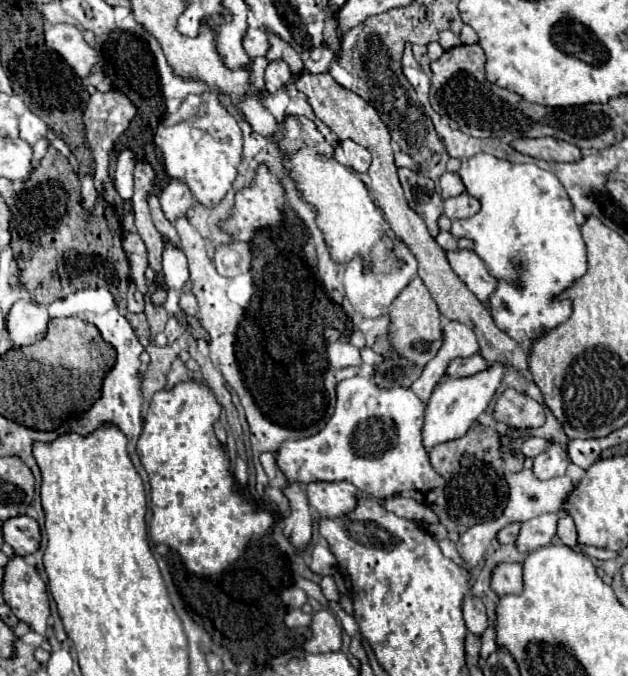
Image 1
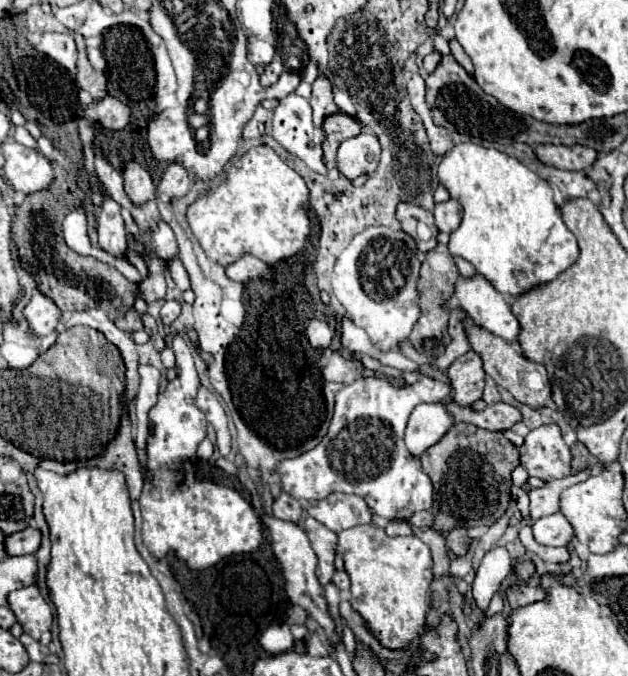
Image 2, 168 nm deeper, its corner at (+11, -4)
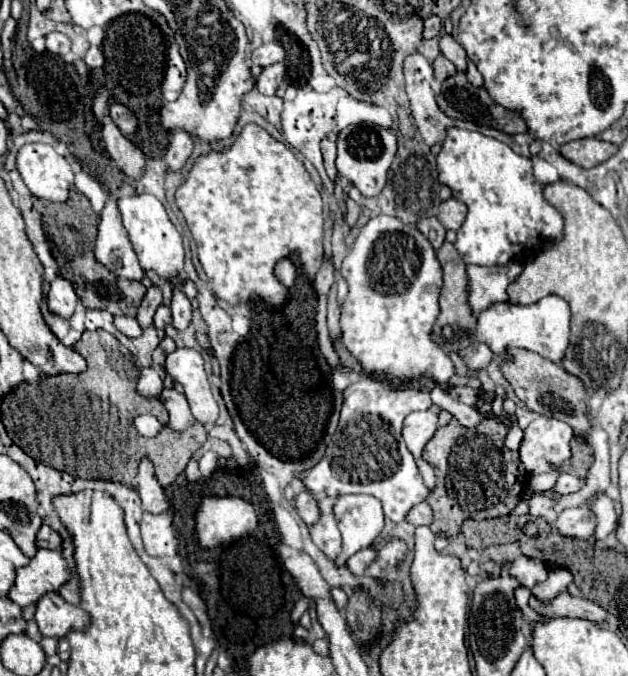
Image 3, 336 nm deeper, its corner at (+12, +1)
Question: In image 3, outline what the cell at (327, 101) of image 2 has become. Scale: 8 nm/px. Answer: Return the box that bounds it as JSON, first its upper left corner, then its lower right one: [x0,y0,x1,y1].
[320,136,336,180]

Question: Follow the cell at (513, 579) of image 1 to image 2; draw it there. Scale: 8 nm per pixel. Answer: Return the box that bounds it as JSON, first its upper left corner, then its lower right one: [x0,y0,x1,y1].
[507,583,545,609]

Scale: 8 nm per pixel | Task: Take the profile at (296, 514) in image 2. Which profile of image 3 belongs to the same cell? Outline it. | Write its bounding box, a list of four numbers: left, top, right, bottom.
[294,492,320,526]

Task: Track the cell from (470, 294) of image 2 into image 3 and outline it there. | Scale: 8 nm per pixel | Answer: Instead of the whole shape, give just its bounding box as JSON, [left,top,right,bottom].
[476,296,570,362]

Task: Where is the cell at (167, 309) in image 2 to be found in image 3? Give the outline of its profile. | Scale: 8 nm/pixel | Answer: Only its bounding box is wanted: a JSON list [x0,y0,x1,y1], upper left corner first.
[154,306,172,328]

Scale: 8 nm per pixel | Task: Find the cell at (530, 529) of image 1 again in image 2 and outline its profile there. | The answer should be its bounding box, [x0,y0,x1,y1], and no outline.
[533,513,575,547]

